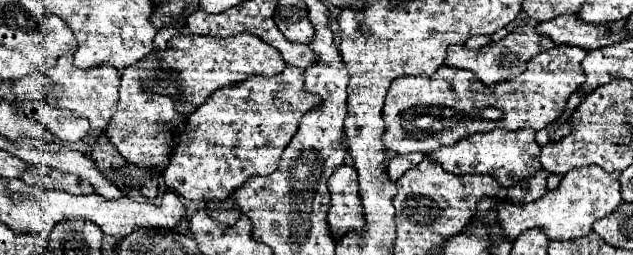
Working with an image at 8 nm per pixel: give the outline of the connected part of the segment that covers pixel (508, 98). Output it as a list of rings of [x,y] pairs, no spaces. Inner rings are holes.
[[[556,46],[534,56],[528,62],[528,70],[518,78],[500,82],[492,88],[484,86],[468,70],[458,70],[450,66],[440,66],[438,72],[431,76],[421,74],[396,78],[386,94],[386,132],[382,136],[382,142],[388,150],[394,150],[398,154],[430,154],[440,146],[456,144],[464,136],[476,132],[490,132],[494,128],[542,130],[564,112],[568,96],[584,84],[586,74],[580,64],[586,54],[588,52],[578,46]],[[490,106],[502,112],[500,120],[474,120],[480,118],[482,108]]]

